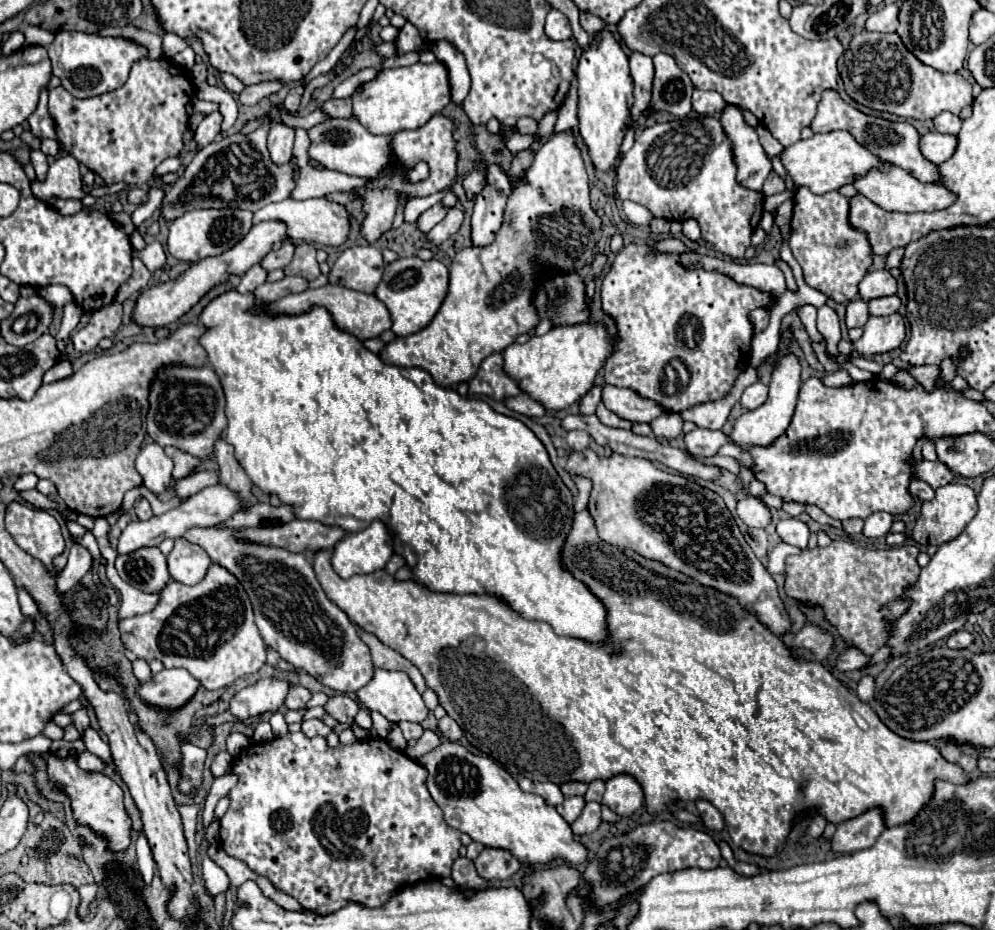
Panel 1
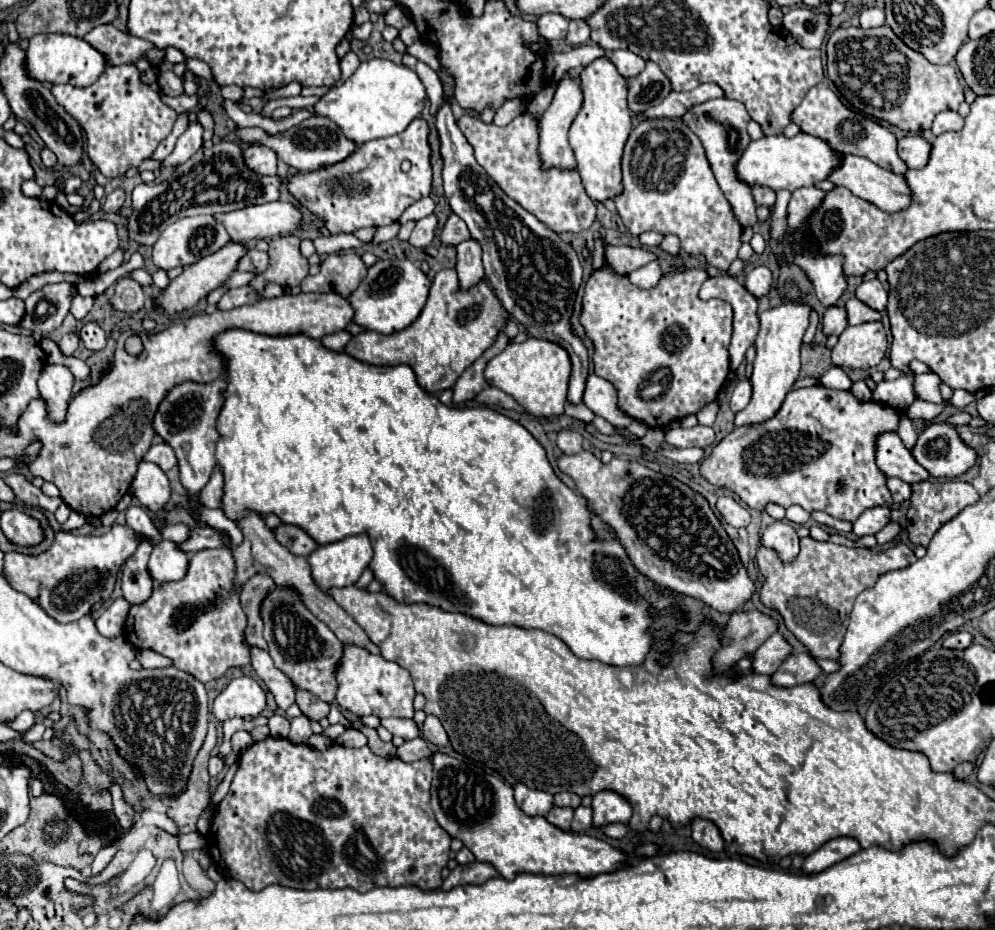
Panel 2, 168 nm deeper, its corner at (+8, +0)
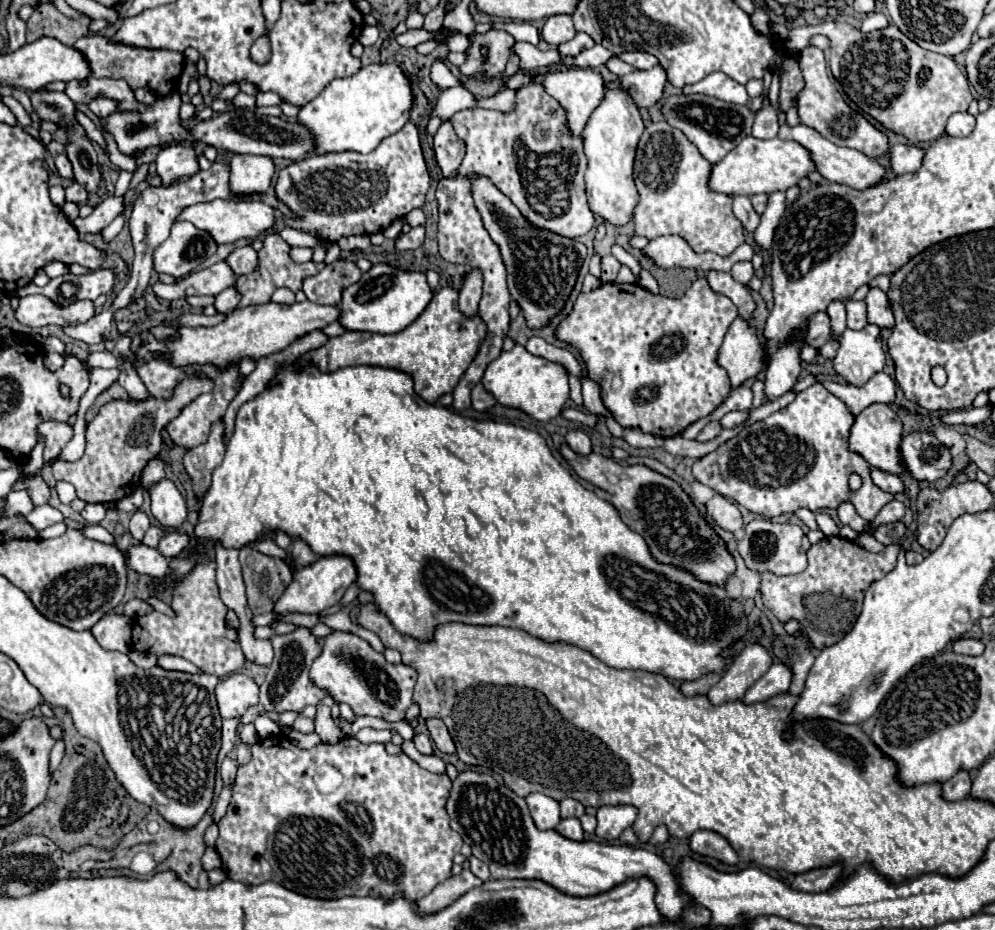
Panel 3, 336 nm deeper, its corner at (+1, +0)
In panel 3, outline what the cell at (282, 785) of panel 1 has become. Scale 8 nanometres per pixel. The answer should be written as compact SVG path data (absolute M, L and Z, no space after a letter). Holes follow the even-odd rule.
M272 736L258 740L252 746L252 760L246 766L238 768L236 782L232 786L232 800L228 806L226 816L218 822L220 836L216 842L216 850L222 858L222 864L228 872L230 880L258 886L266 880L274 880L288 890L294 890L298 894L310 894L318 898L336 898L336 896L394 896L396 892L404 892L410 900L420 900L426 894L434 890L440 882L444 882L450 876L452 858L462 848L462 838L450 828L450 818L446 814L446 798L450 788L448 774L432 774L424 768L420 768L414 760L410 760L406 754L392 756L384 750L382 744L362 744L356 738L342 738L338 744L318 744L314 746L318 750L300 750L288 742L284 736Z

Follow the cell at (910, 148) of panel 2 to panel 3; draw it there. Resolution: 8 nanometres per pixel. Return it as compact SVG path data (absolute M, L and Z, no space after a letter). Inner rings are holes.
M896 144L890 150L890 164L896 174L916 172L924 160L924 148L916 144Z

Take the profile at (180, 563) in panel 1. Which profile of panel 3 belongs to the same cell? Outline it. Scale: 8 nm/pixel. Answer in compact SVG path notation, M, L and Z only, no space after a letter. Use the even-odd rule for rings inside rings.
M144 544L130 546L128 550L128 566L134 568L138 574L148 574L152 578L164 578L168 576L172 558L166 558L156 548L148 548Z

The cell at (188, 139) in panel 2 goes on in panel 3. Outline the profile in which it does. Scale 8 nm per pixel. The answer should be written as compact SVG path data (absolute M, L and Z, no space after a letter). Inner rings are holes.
M172 144L160 150L156 158L156 168L158 174L164 182L164 186L170 186L172 180L180 176L192 176L200 170L198 166L198 154L194 146L184 146L184 144Z

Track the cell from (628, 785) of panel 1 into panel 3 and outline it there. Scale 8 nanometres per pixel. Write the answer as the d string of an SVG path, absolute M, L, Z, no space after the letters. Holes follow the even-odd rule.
M600 806L596 812L596 818L598 818L596 834L608 842L618 840L622 830L632 826L636 816L638 816L638 810L634 806Z

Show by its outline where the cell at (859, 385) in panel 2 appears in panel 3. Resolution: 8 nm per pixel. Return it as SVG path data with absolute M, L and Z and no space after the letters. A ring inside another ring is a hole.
M870 404L856 416L856 424L852 426L850 432L850 448L860 456L864 456L870 466L898 476L908 474L906 466L902 464L900 442L902 442L902 422L888 404Z

